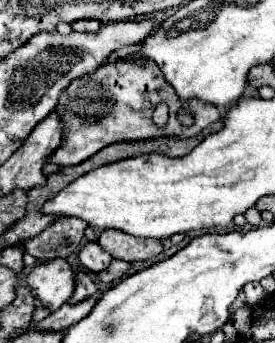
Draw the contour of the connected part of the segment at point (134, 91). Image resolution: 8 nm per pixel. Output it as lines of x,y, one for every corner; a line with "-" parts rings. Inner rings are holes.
118,60
114,64
104,64
96,72
82,76
80,80
72,80
70,88
70,150
68,140
64,138
58,150
50,156
48,162
58,166
74,166
96,152
106,148
108,144
116,144
120,140
154,140
158,136
196,136
208,124
218,122
222,118
220,110
212,104
200,104
200,100
188,100
188,108
196,114
196,122
190,128
180,126
176,112
182,106
182,100
176,96
176,90
164,80
160,68
152,64
152,60
-
166,102
170,108
170,118
166,128
156,128
152,124
154,108

